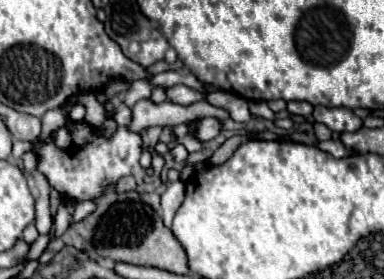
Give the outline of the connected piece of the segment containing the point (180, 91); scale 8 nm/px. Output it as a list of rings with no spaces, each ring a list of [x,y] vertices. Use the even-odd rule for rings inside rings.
[[[184,84],[168,88],[166,94],[168,94],[168,100],[170,100],[170,102],[174,102],[174,104],[184,104],[184,106],[186,106],[186,104],[200,102],[200,100],[206,100],[206,92],[188,88],[188,86],[184,86]]]

